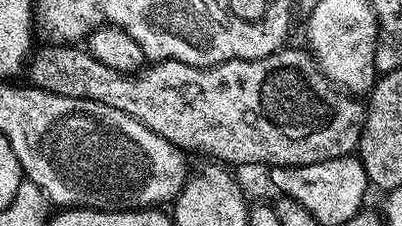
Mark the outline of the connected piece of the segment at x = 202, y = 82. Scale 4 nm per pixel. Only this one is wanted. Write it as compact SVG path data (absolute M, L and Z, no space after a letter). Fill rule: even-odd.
M52 46L56 48L48 48L40 57L37 55L31 61L30 72L32 68L31 83L35 87L40 88L43 92L53 92L59 96L66 98L86 98L94 102L102 102L106 106L114 106L114 110L122 110L122 114L130 114L130 118L134 118L138 122L142 122L142 126L146 126L150 130L154 130L154 134L158 134L162 138L166 138L171 144L181 150L189 150L188 148L198 148L202 152L206 152L207 157L213 158L215 161L225 165L232 164L264 164L263 166L283 166L285 168L297 168L303 164L317 164L318 162L326 162L334 158L342 158L343 156L353 155L359 149L360 136L364 133L364 117L366 108L363 103L360 104L355 100L355 95L347 96L344 92L339 92L326 77L320 73L320 68L315 64L311 51L303 52L300 48L291 48L285 46L278 52L271 52L266 58L258 58L257 60L231 60L230 62L222 62L215 64L209 68L195 68L189 64L183 64L177 60L158 60L149 63L147 66L139 70L121 70L111 68L102 62L98 62L98 58L94 58L91 52L80 46Z

